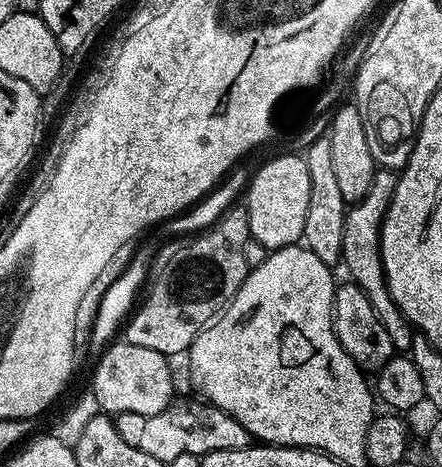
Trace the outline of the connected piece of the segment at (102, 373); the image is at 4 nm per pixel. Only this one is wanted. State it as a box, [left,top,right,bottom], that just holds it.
[90,341,174,417]

